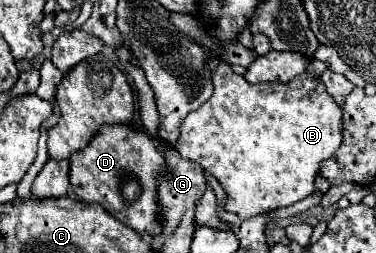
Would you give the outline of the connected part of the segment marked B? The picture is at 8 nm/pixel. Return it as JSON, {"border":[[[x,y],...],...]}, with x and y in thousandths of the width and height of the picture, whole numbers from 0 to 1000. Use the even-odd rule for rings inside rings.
{"border":[[[585,249],[564,304],[564,336],[564,383],[489,470],[468,589],[484,621],[532,644],[564,700],[585,715],[601,755],[596,834],[617,834],[644,866],[660,866],[670,850],[761,818],[830,771],[840,755],[835,700],[846,692],[851,644],[883,621],[910,557],[910,431],[883,375],[872,375],[856,304],[835,289],[803,289],[771,328],[676,336],[644,296],[622,289],[606,249]]]}

